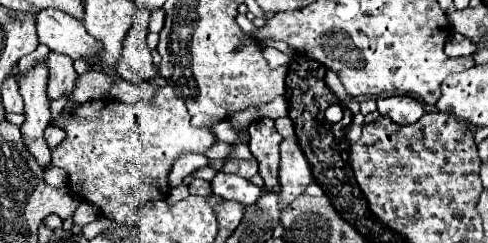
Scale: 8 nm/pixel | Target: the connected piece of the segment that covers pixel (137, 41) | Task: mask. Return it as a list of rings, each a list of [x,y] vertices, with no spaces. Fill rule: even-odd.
[[[131,26],[127,38],[123,40],[121,60],[115,66],[121,78],[135,84],[151,80],[157,74],[151,62],[151,50],[147,46],[147,34],[147,30]]]

